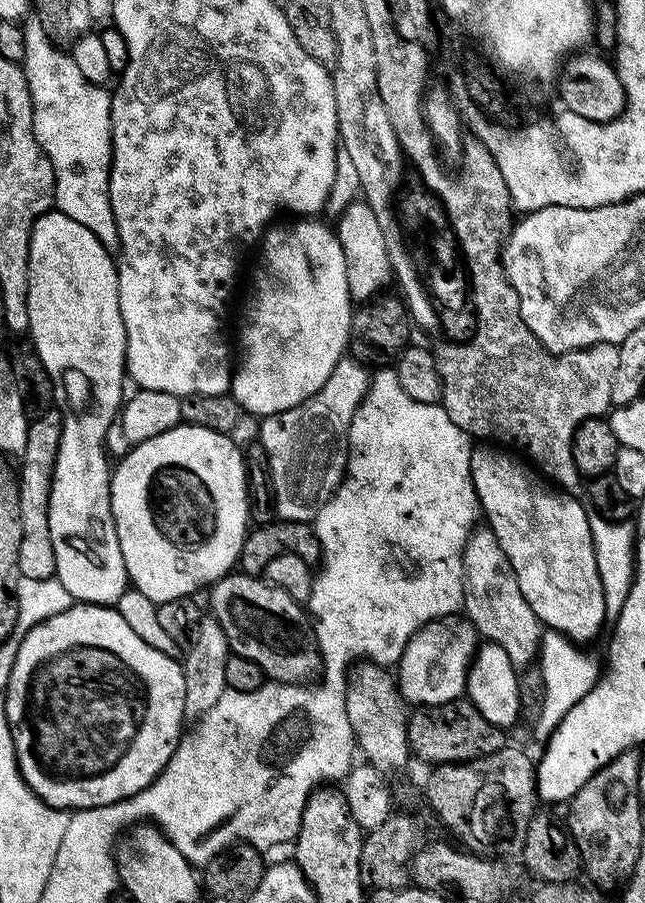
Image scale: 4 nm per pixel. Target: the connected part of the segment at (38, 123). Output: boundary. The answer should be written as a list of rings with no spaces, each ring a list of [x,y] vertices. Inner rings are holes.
[[[35,14],[25,16],[22,27],[22,71],[32,99],[36,141],[50,158],[54,170],[55,207],[62,214],[82,222],[104,248],[115,249],[120,239],[108,193],[112,169],[112,98],[109,89],[92,84],[82,76],[71,55],[49,40]]]

